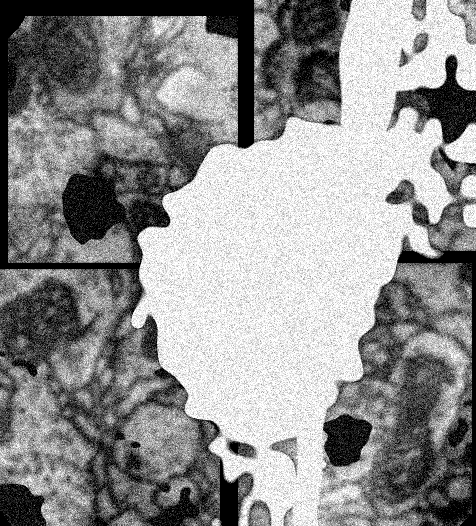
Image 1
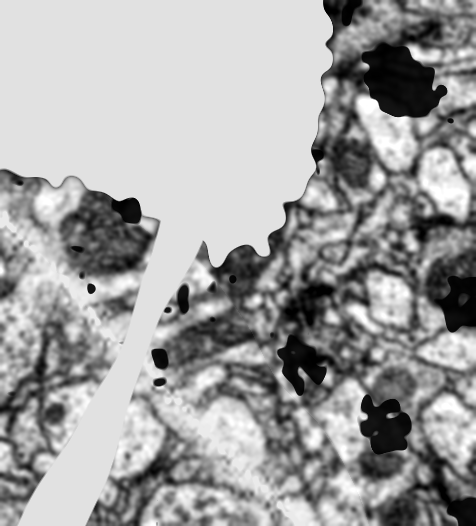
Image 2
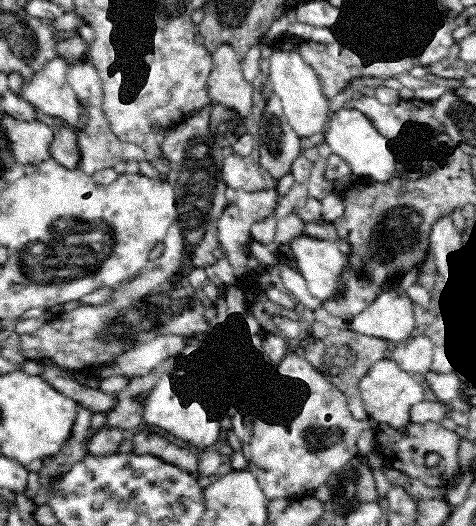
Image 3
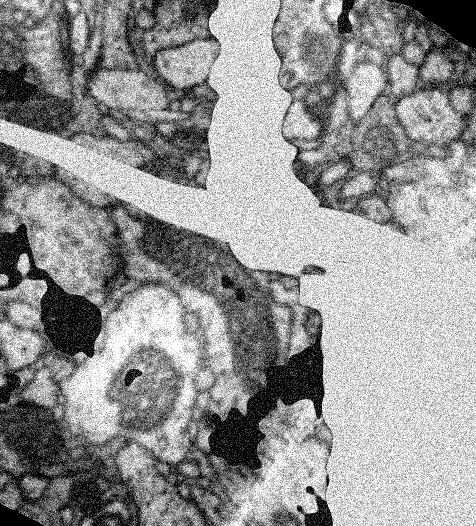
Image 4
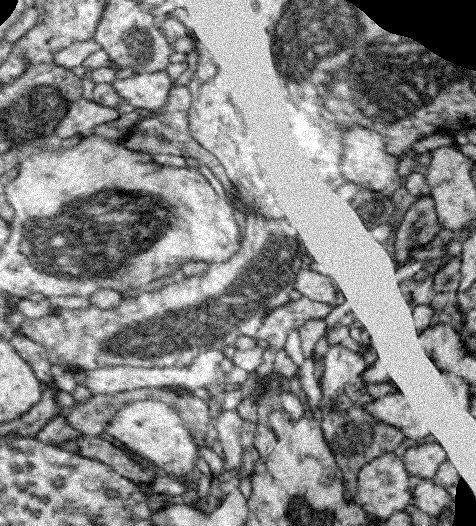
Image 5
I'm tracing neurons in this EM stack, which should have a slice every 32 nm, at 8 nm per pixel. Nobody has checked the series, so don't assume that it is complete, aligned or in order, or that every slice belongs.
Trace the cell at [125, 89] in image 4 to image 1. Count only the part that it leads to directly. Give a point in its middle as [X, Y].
[185, 89]

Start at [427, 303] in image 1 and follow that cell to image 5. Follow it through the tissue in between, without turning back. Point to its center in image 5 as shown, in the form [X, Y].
[297, 509]

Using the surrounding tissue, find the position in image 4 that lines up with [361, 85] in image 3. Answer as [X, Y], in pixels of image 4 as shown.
[135, 34]

